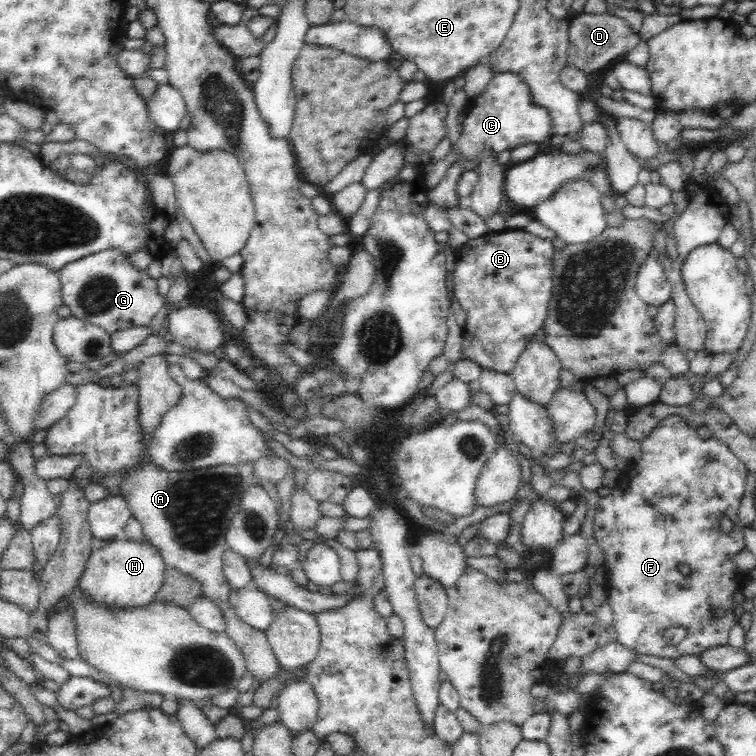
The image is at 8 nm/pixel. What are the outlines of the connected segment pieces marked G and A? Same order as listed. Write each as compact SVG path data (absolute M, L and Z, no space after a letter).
M120 247L105 248L74 260L58 273L63 304L70 308L70 316L94 324L108 334L148 326L165 306L166 299L158 289L157 279L148 273L148 269L130 263L129 254Z
M144 457L129 469L95 475L94 482L102 486L108 495L114 494L118 490L118 494L126 501L131 518L142 527L145 542L151 544L159 552L166 567L178 569L200 582L202 594L214 601L224 613L227 624L225 633L241 650L244 661L246 661L247 671L253 676L253 680L261 685L268 680L274 680L276 676L281 674L283 670L267 642L265 631L248 626L234 611L234 607L229 601L229 586L223 573L222 556L229 548L226 542L226 532L228 532L232 520L241 510L242 494L253 484L253 464L200 468L198 472L190 472L190 470L166 471L166 469L158 467L154 461Z

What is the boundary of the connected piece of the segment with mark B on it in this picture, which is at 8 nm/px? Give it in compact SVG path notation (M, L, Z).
M525 229L487 230L480 238L469 240L460 247L455 260L453 289L467 314L461 344L461 350L467 354L467 358L482 368L511 373L520 354L534 340L536 332L543 328L548 318L548 306L550 306L553 288L554 256L556 256L556 248L552 240L535 236Z

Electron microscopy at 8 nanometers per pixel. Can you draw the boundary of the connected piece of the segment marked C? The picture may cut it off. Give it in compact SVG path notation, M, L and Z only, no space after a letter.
M499 72L490 80L490 84L474 98L470 98L471 101L464 106L463 121L460 128L459 139L455 142L455 156L454 164L448 166L448 170L442 178L442 180L433 188L428 191L427 197L430 203L439 206L440 208L456 208L460 206L460 195L458 195L458 181L464 174L465 164L467 160L474 160L478 158L478 154L482 154L484 150L489 152L506 152L513 148L516 148L522 144L541 144L552 137L551 132L551 118L547 108L536 104L536 101L532 98L530 87L526 84L526 81L515 72Z

